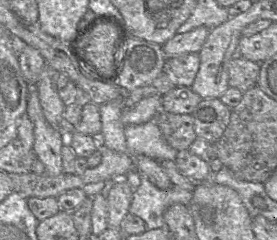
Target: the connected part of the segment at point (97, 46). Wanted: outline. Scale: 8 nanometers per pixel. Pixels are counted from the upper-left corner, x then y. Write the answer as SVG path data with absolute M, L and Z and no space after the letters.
M115 23L98 24L78 43L81 57L88 60L103 76L111 75L115 70L115 44L119 36L119 27Z

